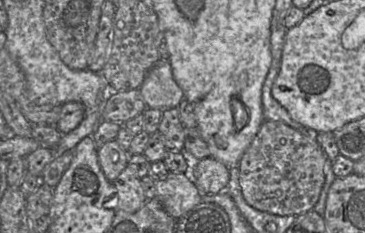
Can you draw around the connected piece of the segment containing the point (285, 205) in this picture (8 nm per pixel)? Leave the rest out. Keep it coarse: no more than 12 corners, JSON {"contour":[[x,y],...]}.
{"contour":[[265,120],[240,159],[253,208],[312,210],[327,155],[315,137]]}

